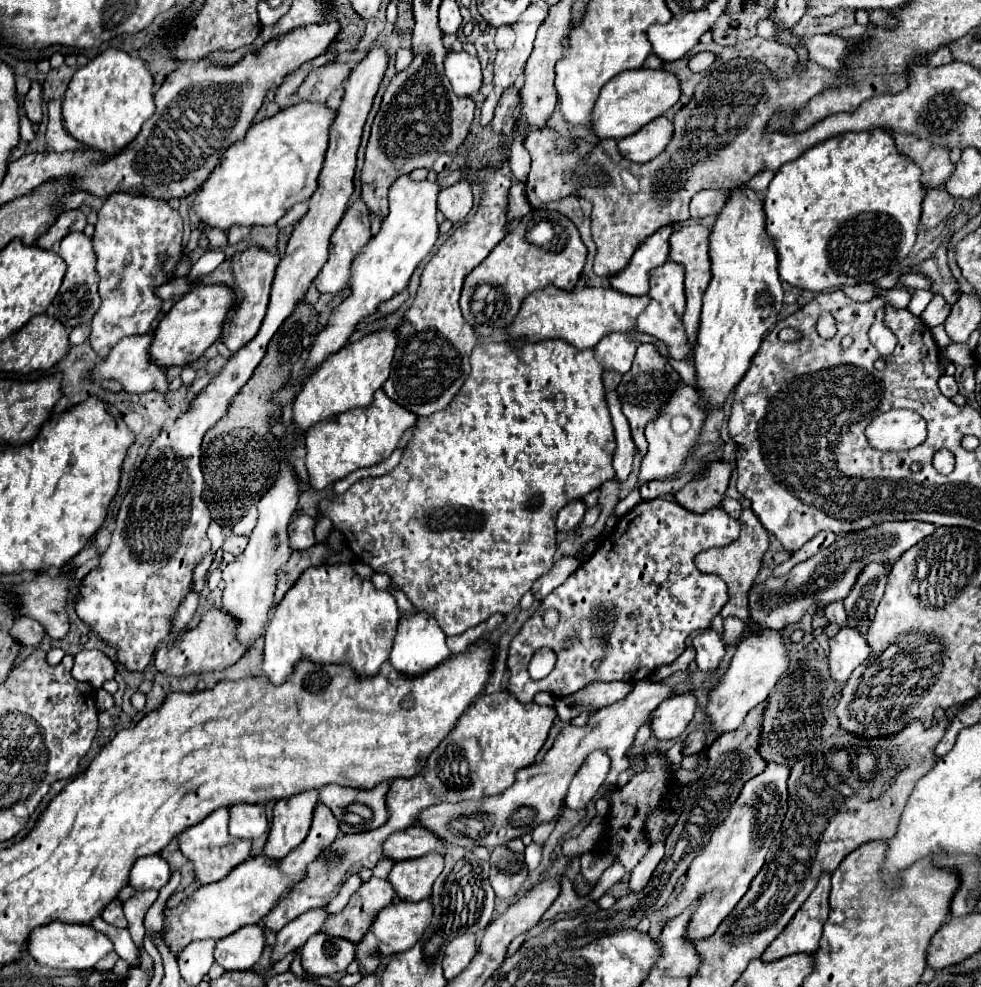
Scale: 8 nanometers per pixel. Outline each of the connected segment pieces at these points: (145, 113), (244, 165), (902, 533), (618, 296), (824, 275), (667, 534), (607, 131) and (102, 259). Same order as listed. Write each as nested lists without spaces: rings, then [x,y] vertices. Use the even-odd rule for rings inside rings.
[[[106,49],[96,55],[88,65],[80,67],[68,83],[62,117],[64,127],[84,145],[104,151],[106,155],[118,153],[132,141],[142,125],[154,113],[154,79],[140,57],[120,49]]]
[[[302,101],[252,125],[244,139],[230,145],[220,163],[192,201],[200,223],[228,231],[234,225],[274,225],[294,203],[308,199],[316,189],[328,147],[328,129],[334,109]]]
[[[896,521],[896,523],[882,523],[864,531],[854,531],[848,535],[838,537],[832,547],[824,553],[822,559],[818,559],[818,553],[802,563],[798,563],[790,573],[784,577],[768,577],[762,585],[754,585],[750,589],[750,617],[756,621],[756,629],[768,627],[768,629],[782,629],[790,623],[796,623],[802,619],[806,609],[812,605],[812,601],[840,601],[844,599],[862,567],[866,567],[872,561],[880,563],[894,563],[906,549],[916,545],[916,541],[924,539],[936,531],[932,523],[922,521]]]
[[[546,287],[534,291],[520,307],[520,313],[512,321],[510,337],[526,337],[528,341],[544,341],[544,339],[562,339],[572,343],[576,349],[590,349],[600,339],[610,333],[622,333],[630,339],[640,337],[642,333],[636,329],[636,317],[648,307],[650,297],[632,297],[624,295],[616,289],[596,289],[596,287],[576,287],[572,291]]]
[[[884,129],[844,133],[814,145],[798,159],[784,163],[766,191],[766,229],[776,237],[780,279],[800,289],[824,291],[842,285],[874,283],[892,273],[916,241],[922,199],[920,169],[908,163],[904,155],[898,155],[894,137]]]
[[[640,501],[628,515],[618,519],[610,537],[606,535],[600,547],[540,603],[534,617],[530,617],[522,631],[512,639],[508,655],[508,667],[512,673],[508,691],[516,695],[520,703],[530,703],[538,691],[548,691],[554,697],[566,697],[594,681],[644,681],[658,667],[674,663],[684,651],[688,635],[696,629],[710,627],[712,617],[718,615],[728,601],[726,583],[718,577],[700,573],[694,565],[694,557],[704,549],[724,547],[736,541],[738,535],[740,521],[730,517],[722,507],[712,507],[706,513],[692,513],[676,501]],[[550,607],[560,611],[560,623],[554,629],[548,629],[542,623],[542,613]],[[630,613],[634,613],[632,619],[628,619]],[[570,637],[574,637],[572,643],[568,641]],[[542,647],[548,647],[556,653],[556,665],[548,677],[534,681],[528,675],[528,663]],[[594,659],[602,659],[600,669],[596,671],[592,669]]]
[[[634,69],[634,71],[624,71],[616,75],[612,81],[608,81],[602,91],[600,99],[596,101],[594,107],[594,133],[600,139],[614,137],[614,139],[624,139],[636,131],[640,131],[646,123],[652,119],[664,115],[672,105],[678,103],[682,95],[680,89],[680,79],[676,73],[666,71],[666,69]]]
[[[112,193],[102,209],[98,211],[96,233],[94,233],[94,251],[96,251],[96,271],[100,275],[98,293],[102,305],[94,319],[90,321],[90,345],[100,359],[112,351],[112,347],[130,335],[148,333],[152,321],[162,309],[162,299],[156,295],[156,289],[168,283],[180,265],[182,257],[182,219],[176,209],[164,199],[148,195],[130,195],[130,193]],[[160,255],[166,255],[166,261],[160,261]]]

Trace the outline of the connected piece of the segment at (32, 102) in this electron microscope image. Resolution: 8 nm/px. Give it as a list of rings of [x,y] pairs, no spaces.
[[[38,81],[32,83],[32,87],[24,99],[24,107],[26,107],[26,115],[32,123],[42,121],[42,85]]]

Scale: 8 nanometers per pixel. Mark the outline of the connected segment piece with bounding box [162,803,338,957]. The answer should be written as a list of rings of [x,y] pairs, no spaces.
[[[322,803],[314,809],[314,819],[308,837],[292,849],[284,859],[268,859],[268,857],[250,857],[238,867],[234,867],[224,879],[216,883],[202,885],[192,897],[188,897],[184,903],[180,903],[174,909],[166,909],[166,923],[162,939],[170,947],[170,953],[178,957],[178,953],[192,943],[194,939],[224,939],[230,933],[234,933],[238,927],[260,923],[262,917],[266,917],[276,903],[288,895],[290,889],[294,889],[306,873],[308,863],[312,863],[318,855],[322,855],[330,845],[332,839],[338,835],[338,823],[328,807]]]

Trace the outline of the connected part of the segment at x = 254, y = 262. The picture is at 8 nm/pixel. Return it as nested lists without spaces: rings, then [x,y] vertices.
[[[250,247],[242,253],[238,253],[236,257],[223,262],[208,277],[200,279],[200,283],[218,283],[220,279],[232,277],[232,279],[226,279],[226,283],[230,283],[232,289],[236,291],[236,305],[234,305],[232,317],[228,319],[228,323],[224,325],[224,331],[222,331],[222,343],[232,353],[236,353],[238,349],[242,349],[246,343],[250,343],[256,337],[256,333],[262,325],[262,319],[266,315],[266,307],[268,307],[270,289],[272,289],[272,281],[274,281],[274,275],[276,275],[278,261],[280,261],[278,255],[270,255],[270,253],[266,253],[258,247]]]

